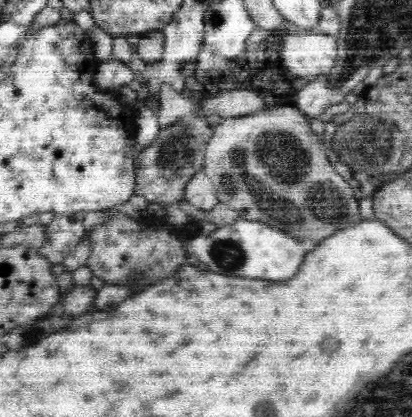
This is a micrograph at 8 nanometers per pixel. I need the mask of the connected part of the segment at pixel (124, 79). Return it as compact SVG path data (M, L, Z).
M112 56L99 62L98 75L94 75L94 86L112 92L125 86L133 85L135 74L123 61Z

